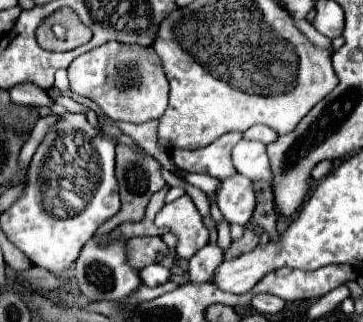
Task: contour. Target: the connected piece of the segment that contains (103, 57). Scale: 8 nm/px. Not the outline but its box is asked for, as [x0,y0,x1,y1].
[69,41,169,123]

